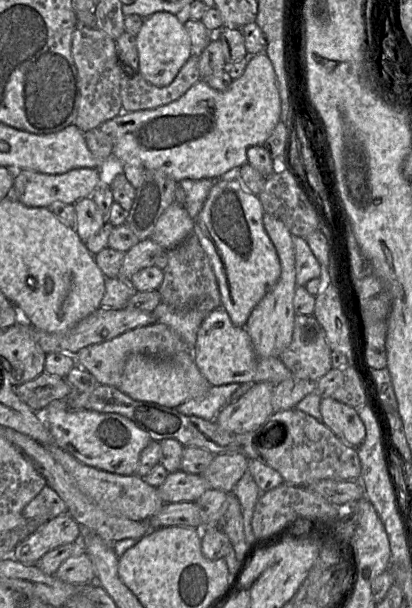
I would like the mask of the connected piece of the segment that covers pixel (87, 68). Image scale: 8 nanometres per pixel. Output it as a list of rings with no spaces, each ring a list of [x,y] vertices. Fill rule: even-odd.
[[[77,26],[72,36],[71,52],[80,90],[74,125],[85,133],[123,112],[120,97],[122,70],[116,55],[116,40],[97,28]]]

